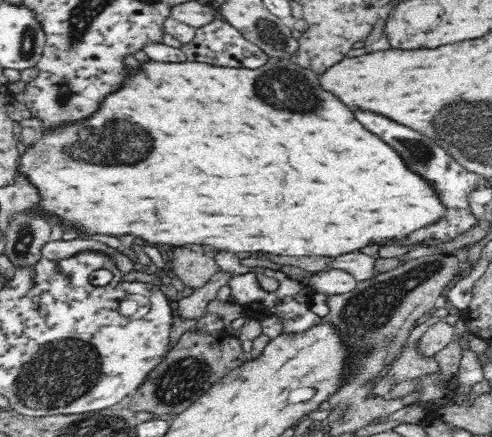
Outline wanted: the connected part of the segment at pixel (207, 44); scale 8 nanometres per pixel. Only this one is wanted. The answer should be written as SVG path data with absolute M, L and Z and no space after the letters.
M217 18L210 24L196 29L194 40L180 47L189 62L204 62L211 66L222 66L223 68L248 68L256 69L268 63L268 56L255 43L246 40L243 34L224 18Z

